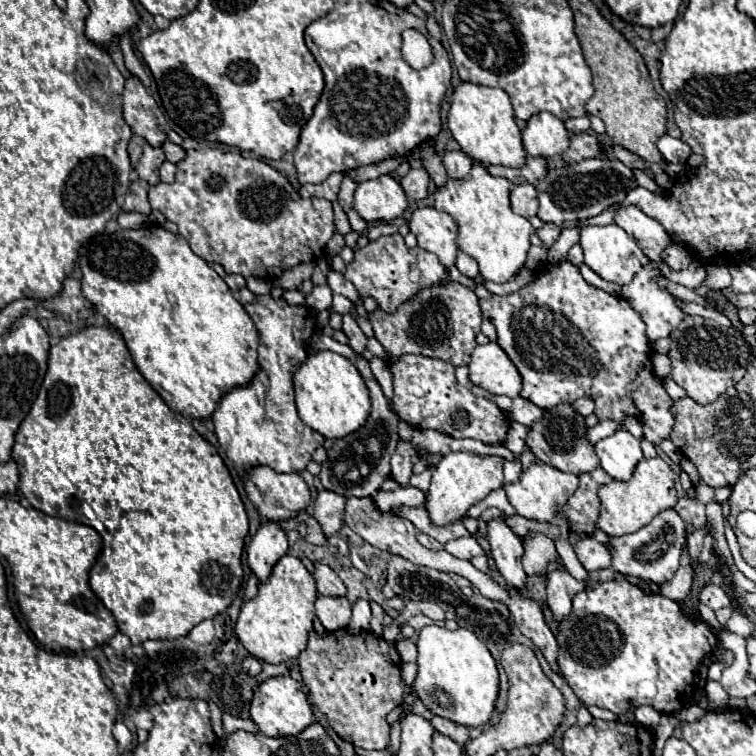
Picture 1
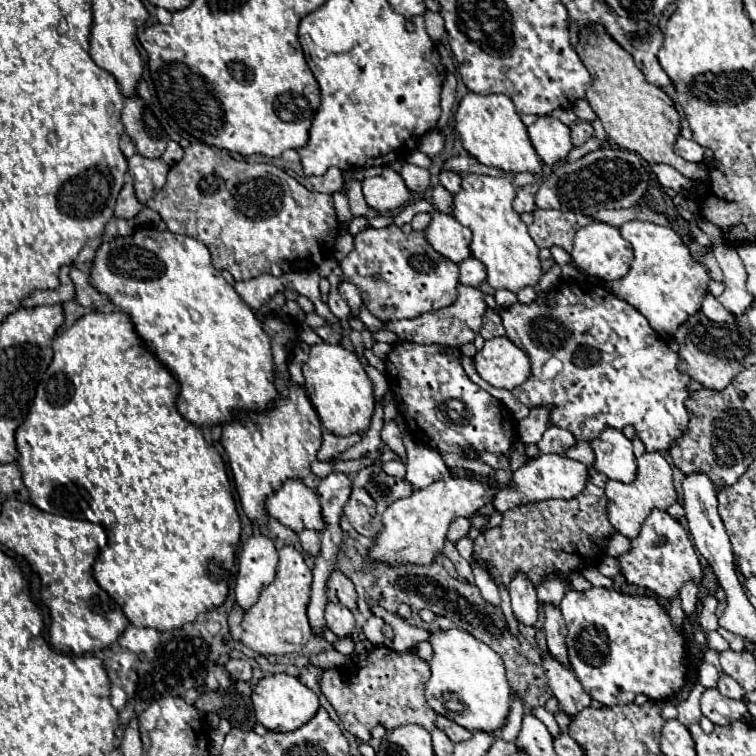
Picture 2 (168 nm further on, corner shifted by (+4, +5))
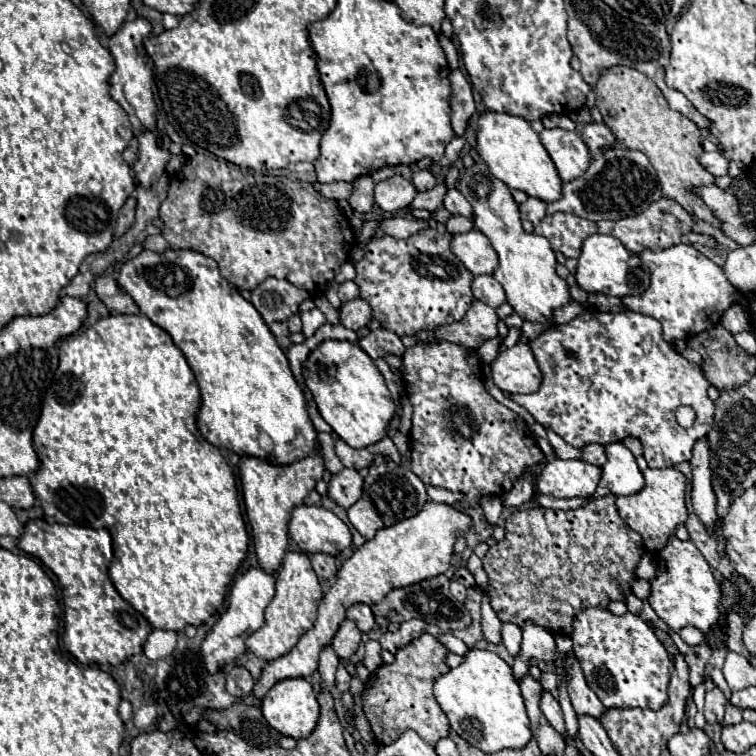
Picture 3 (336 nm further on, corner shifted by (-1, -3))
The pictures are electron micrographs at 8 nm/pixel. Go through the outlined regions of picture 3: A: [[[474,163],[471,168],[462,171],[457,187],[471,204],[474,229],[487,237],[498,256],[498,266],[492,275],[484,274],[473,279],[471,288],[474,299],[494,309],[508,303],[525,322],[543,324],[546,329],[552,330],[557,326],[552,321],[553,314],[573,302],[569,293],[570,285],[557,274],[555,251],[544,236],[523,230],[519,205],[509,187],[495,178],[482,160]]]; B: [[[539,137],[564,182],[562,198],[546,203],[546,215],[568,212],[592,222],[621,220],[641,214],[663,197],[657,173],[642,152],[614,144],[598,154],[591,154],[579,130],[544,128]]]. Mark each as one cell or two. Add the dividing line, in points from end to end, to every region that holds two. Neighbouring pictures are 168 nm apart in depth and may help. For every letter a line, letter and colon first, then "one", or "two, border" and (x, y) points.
A: two, border (492, 274), (502, 288), (506, 302)
B: two, border (593, 154), (586, 170), (578, 177), (564, 183)

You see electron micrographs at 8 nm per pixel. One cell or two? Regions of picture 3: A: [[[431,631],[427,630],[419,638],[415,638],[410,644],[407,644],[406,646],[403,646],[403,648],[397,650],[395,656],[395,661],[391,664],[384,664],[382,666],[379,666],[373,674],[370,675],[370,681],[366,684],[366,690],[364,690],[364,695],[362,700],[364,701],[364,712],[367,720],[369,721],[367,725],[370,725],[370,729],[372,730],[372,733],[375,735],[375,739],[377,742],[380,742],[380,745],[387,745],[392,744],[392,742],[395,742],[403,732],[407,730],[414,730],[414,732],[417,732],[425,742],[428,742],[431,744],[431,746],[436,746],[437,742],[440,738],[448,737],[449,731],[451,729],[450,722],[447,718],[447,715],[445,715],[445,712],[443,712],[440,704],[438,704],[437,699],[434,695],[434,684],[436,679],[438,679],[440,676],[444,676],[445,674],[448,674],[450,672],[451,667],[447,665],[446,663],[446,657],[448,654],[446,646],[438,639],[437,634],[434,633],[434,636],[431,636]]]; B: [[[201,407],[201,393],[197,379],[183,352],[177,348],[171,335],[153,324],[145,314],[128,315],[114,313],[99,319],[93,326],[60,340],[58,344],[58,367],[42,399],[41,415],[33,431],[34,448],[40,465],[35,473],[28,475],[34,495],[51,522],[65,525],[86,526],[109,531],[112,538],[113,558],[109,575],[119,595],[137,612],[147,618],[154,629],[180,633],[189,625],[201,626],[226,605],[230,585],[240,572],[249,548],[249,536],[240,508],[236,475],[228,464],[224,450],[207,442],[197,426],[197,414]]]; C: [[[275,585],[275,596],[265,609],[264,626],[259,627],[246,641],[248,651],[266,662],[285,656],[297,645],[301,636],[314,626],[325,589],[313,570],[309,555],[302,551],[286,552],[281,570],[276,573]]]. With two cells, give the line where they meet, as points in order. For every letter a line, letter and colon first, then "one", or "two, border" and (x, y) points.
A: one
B: one
C: one

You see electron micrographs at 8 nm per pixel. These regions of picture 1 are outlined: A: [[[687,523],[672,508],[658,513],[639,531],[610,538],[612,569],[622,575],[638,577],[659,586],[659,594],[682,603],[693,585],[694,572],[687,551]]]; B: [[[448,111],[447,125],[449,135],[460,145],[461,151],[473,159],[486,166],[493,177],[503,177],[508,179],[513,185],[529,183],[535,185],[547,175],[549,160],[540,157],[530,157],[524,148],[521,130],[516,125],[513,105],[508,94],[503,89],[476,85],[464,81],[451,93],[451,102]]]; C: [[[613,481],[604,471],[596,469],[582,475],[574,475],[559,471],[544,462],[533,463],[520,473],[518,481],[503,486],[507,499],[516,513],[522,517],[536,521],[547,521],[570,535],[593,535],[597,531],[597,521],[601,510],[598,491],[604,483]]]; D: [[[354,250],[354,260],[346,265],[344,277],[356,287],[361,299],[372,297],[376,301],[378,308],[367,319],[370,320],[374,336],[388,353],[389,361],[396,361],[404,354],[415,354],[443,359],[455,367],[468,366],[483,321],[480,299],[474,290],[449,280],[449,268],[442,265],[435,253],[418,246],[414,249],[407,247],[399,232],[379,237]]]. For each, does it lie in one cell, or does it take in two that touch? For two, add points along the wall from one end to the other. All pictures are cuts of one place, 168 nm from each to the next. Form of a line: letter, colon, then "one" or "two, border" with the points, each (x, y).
A: two, border (685, 546), (679, 558), (679, 567), (669, 581), (663, 582), (659, 586)
B: two, border (529, 156), (521, 167), (501, 164), (488, 164), (486, 166)
C: two, border (579, 476), (577, 488), (560, 509), (559, 515), (566, 523), (567, 528)
D: two, border (448, 280), (424, 287), (393, 312), (386, 312), (378, 308)

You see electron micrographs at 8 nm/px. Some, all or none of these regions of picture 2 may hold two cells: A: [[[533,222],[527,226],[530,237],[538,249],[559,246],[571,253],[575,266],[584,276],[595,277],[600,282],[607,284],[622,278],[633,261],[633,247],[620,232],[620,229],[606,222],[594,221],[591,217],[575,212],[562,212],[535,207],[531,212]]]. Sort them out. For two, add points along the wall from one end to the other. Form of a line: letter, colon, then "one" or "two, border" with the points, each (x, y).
A: two, border (593, 220), (584, 225), (575, 234), (571, 253)

